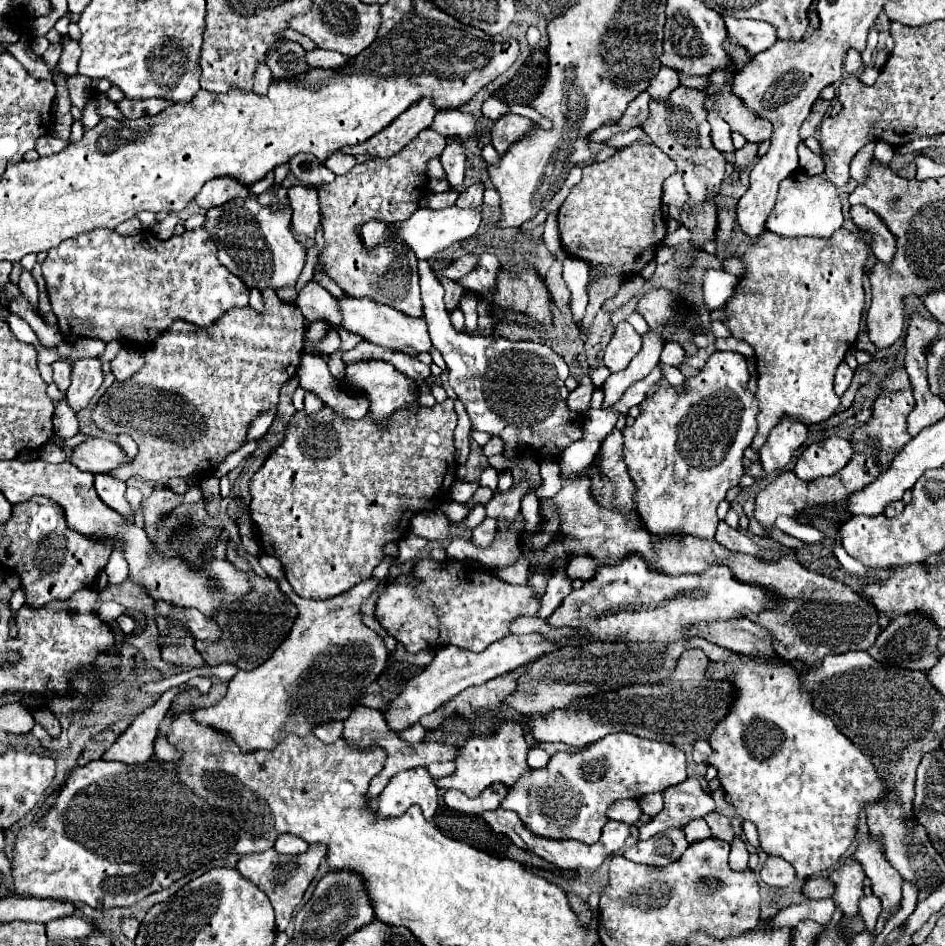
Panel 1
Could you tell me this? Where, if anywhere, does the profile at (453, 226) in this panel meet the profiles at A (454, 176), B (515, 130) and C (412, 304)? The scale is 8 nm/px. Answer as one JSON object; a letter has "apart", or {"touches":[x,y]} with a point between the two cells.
{"A":"apart","B":"apart","C":{"touches":[406,247]}}

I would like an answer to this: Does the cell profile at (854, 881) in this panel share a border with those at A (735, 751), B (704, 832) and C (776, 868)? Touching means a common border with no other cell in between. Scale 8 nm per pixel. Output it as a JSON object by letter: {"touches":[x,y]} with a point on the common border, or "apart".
{"A":{"touches":[832,868]},"B":"apart","C":"apart"}

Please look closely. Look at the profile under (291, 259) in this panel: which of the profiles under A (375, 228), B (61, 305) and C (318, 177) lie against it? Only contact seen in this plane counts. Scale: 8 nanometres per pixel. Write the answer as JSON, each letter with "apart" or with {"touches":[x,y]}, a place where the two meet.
{"A":"apart","B":{"touches":[220,262]},"C":"apart"}

